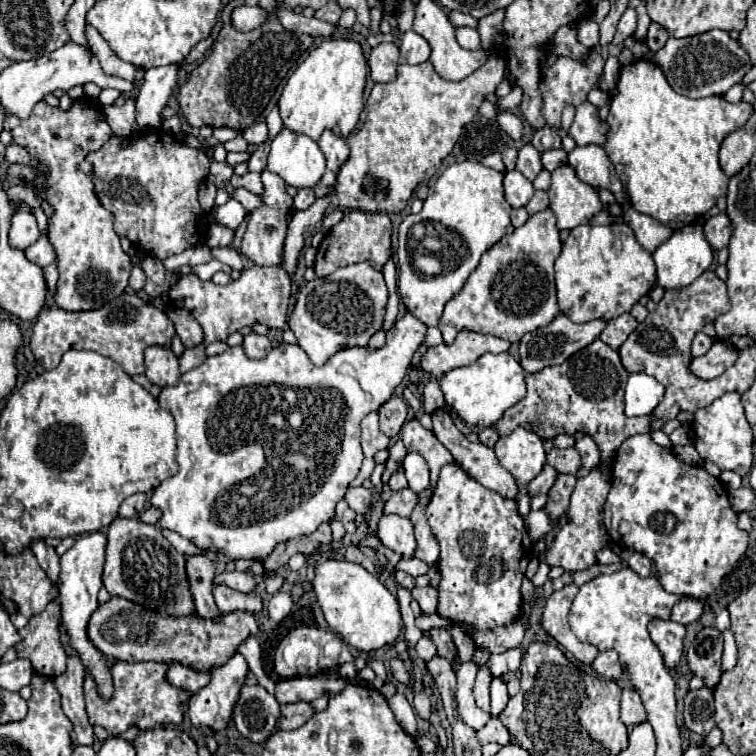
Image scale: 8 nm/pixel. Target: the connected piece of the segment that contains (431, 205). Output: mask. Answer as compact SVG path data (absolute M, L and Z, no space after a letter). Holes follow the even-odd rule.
M463 161L447 167L441 177L429 187L429 195L423 201L423 209L417 215L407 215L399 225L399 241L397 241L397 267L399 279L397 289L401 301L409 309L411 315L421 319L425 325L437 325L445 303L465 285L469 275L479 265L481 255L501 241L505 235L513 233L511 225L511 205L503 195L503 173L483 167L477 161ZM431 259L437 259L441 267L431 267Z

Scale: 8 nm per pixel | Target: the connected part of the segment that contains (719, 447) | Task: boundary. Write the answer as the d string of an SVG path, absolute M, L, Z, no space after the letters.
M725 393L705 409L697 409L693 417L693 445L705 461L713 461L721 471L729 469L747 475L753 465L753 431L745 419L745 409L739 393Z

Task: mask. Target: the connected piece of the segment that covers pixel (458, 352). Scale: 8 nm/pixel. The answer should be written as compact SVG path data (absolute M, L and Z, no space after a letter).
M461 331L453 345L435 345L429 347L421 357L421 369L431 375L443 375L455 367L473 363L483 353L505 353L511 343L497 339L493 335L481 335L471 331Z

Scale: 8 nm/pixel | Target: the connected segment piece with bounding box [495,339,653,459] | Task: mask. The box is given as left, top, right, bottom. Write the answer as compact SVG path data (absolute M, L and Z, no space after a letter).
M595 339L589 347L571 355L565 363L545 367L539 373L525 377L525 397L505 411L495 423L499 435L511 433L515 427L529 429L541 439L551 439L561 433L575 435L579 431L591 435L601 451L601 457L613 457L619 445L637 433L651 433L653 415L647 417L625 417L623 413L623 389L627 383L627 369L621 365L619 353Z

